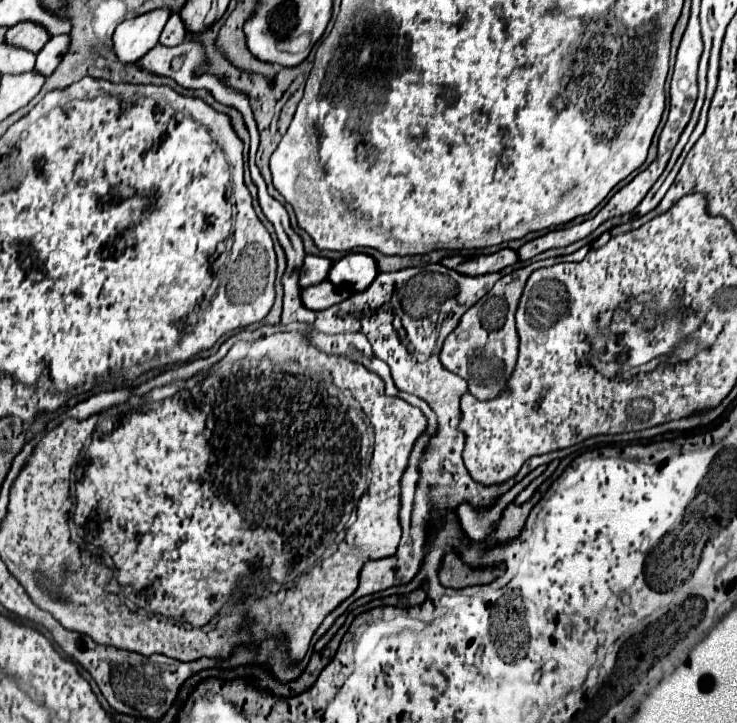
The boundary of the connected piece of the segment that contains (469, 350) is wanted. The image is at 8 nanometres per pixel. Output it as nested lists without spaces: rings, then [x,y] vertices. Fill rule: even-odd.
[[[501,304],[501,308],[469,308],[459,326],[445,338],[439,352],[441,366],[463,380],[467,380],[469,392],[481,400],[497,396],[517,362],[517,330],[515,330],[517,304]]]

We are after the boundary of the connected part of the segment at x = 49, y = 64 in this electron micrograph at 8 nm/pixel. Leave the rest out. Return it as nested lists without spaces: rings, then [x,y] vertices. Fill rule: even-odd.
[[[61,34],[61,36],[55,36],[49,40],[49,44],[45,44],[45,48],[37,54],[37,62],[35,62],[35,72],[41,74],[41,76],[51,76],[53,70],[57,68],[57,64],[61,62],[63,54],[67,52],[69,48],[69,36],[67,34]]]

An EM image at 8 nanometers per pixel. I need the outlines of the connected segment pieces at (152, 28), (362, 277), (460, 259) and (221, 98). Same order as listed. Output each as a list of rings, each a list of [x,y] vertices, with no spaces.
[[[157,10],[121,22],[113,34],[115,58],[121,64],[133,64],[141,56],[145,56],[145,52],[149,52],[157,44],[159,34],[169,16],[171,16],[169,10]]]
[[[347,254],[341,260],[333,262],[333,266],[327,274],[327,280],[333,286],[347,284],[347,286],[353,286],[353,288],[347,288],[347,290],[361,292],[361,288],[367,288],[375,280],[377,274],[379,274],[377,264],[371,256],[367,256],[367,254]]]
[[[503,248],[495,254],[479,254],[479,256],[449,256],[449,258],[443,258],[441,264],[449,270],[455,270],[459,274],[465,274],[465,276],[483,276],[483,274],[491,274],[491,272],[499,272],[503,270],[505,266],[511,266],[515,264],[519,258],[517,258],[517,252],[509,250],[509,248]]]
[[[211,92],[211,96],[219,102],[219,104],[225,104],[229,108],[235,108],[237,112],[241,112],[243,116],[243,122],[249,130],[249,136],[251,136],[251,148],[253,154],[257,152],[257,146],[259,146],[259,132],[257,132],[257,126],[255,126],[255,120],[253,120],[253,114],[251,114],[251,108],[249,108],[249,98],[241,92]]]

